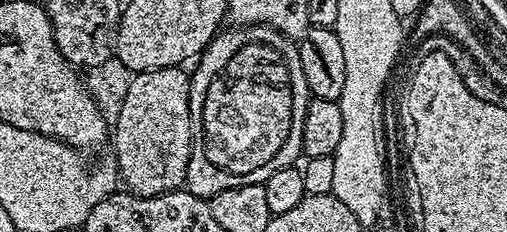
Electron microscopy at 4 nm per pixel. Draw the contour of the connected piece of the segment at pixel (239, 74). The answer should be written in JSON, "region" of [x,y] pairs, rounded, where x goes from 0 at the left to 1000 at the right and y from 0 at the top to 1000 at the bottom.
{"region":[[[491,116],[489,185],[475,203],[458,207],[458,185],[444,159],[428,159],[418,172],[418,198],[393,241],[385,276],[387,310],[381,302],[375,323],[379,397],[371,409],[375,435],[375,522],[379,526],[379,655],[375,659],[375,711],[367,728],[363,767],[363,806],[375,832],[383,832],[393,858],[414,862],[438,815],[462,815],[477,797],[501,797],[503,789],[523,789],[535,750],[544,746],[558,720],[574,720],[586,698],[584,681],[594,681],[600,629],[600,509],[607,483],[609,401],[604,366],[604,328],[596,319],[596,263],[586,190],[552,138],[535,129],[525,116]]]}

